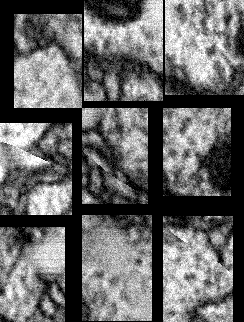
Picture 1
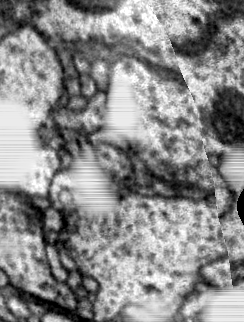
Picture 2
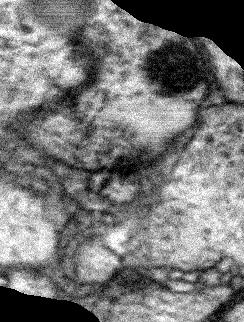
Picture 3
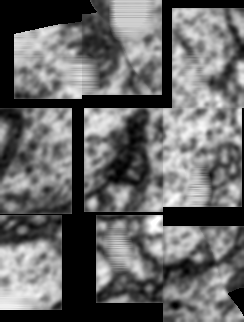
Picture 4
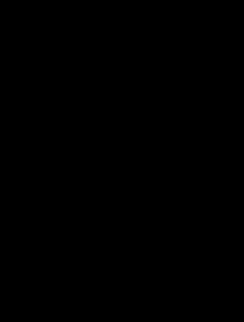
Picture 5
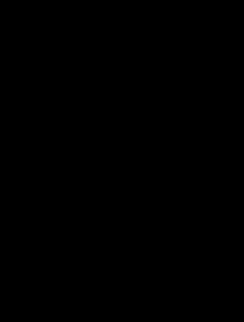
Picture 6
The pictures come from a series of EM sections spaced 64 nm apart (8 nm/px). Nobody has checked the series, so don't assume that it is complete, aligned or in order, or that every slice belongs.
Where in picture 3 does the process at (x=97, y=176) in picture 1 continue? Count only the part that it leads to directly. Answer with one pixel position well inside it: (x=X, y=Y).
(x=93, y=202)

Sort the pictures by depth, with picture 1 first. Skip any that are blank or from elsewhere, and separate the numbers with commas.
1, 2, 3, 4

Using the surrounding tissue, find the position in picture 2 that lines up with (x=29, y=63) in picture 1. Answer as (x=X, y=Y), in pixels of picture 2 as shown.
(x=3, y=49)

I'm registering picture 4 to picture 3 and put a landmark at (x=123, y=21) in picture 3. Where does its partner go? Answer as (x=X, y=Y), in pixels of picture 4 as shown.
(x=36, y=52)

